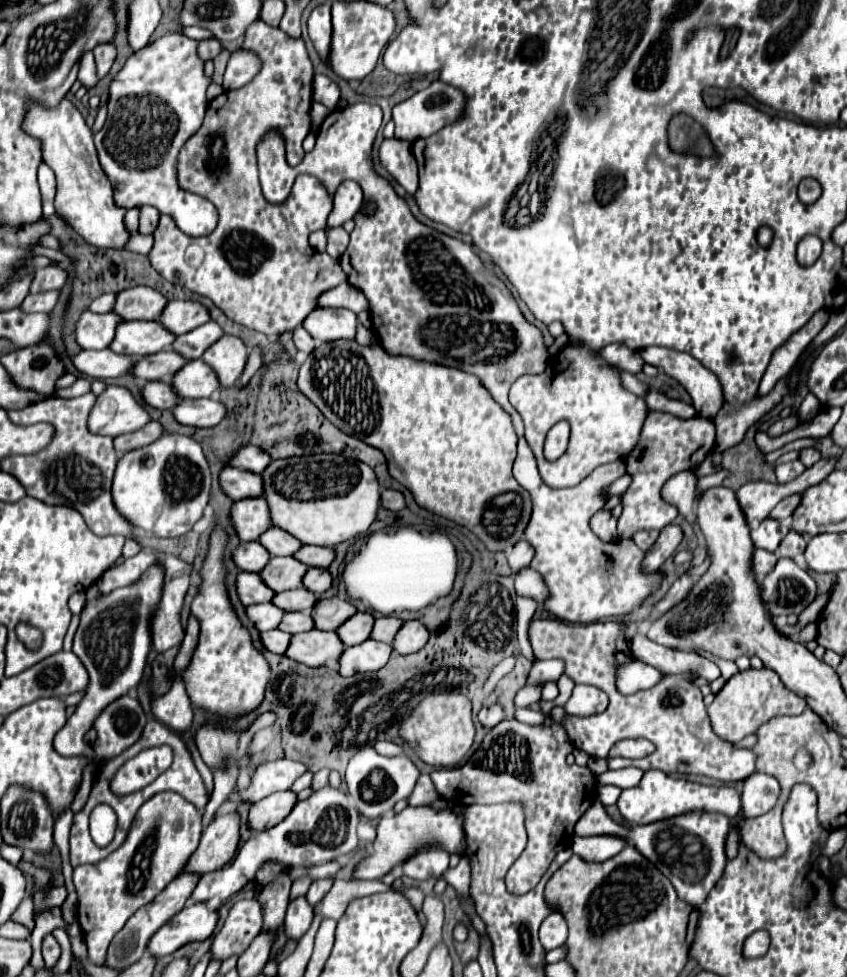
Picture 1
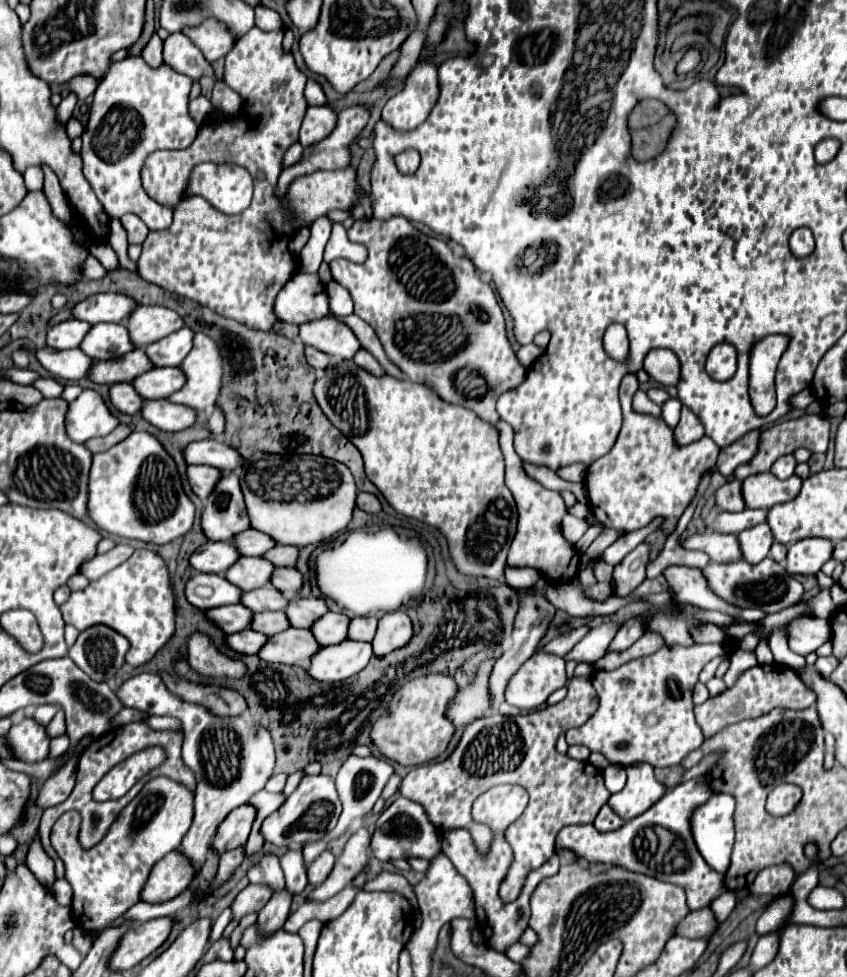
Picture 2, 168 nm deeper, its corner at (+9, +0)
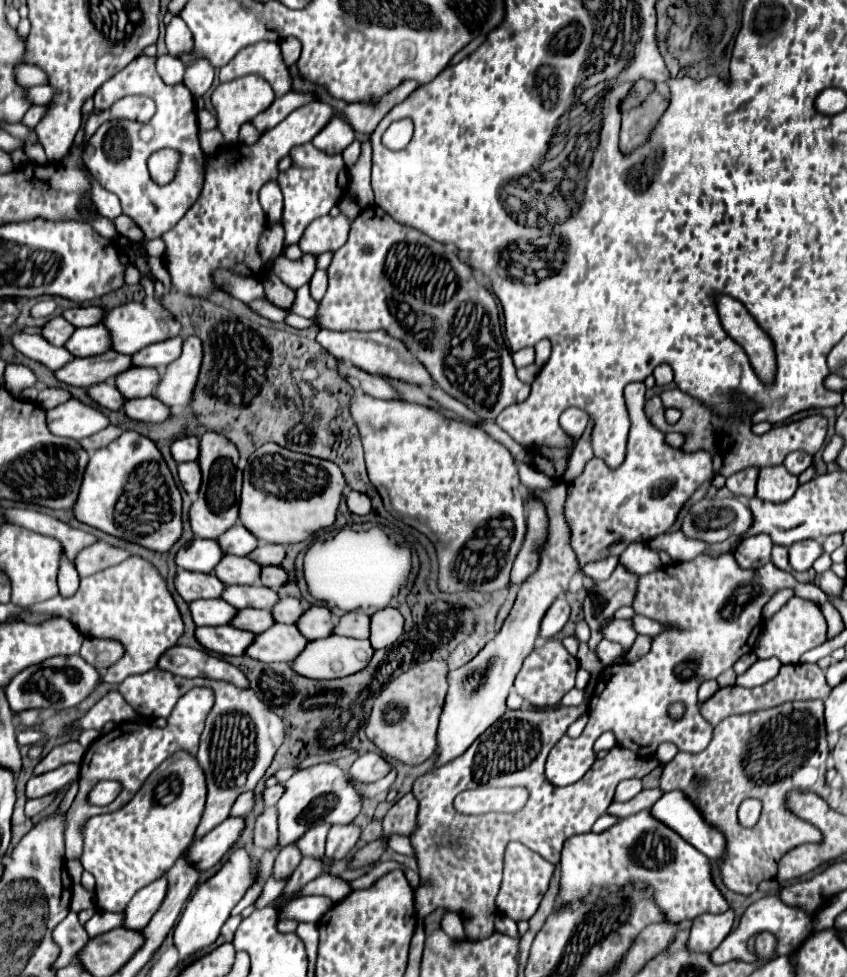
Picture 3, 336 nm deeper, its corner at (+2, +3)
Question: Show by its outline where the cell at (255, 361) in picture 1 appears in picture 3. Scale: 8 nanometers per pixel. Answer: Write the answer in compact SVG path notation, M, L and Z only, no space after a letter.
M204 432L200 440L200 456L198 464L202 470L202 484L198 490L198 498L192 502L188 510L188 520L194 536L216 540L228 528L238 522L238 506L240 506L240 490L242 490L242 470L238 468L238 450L232 442L224 440L224 436L216 436L216 432Z

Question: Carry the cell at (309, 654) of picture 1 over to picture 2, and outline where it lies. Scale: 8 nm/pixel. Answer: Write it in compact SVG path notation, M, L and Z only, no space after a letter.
M295 629L283 631L281 635L269 637L269 643L257 653L267 663L285 663L285 665L299 665L309 667L311 657L321 649L317 639L309 629Z

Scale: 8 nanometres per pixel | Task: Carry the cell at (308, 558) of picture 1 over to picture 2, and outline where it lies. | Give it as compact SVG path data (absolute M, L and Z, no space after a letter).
M277 545L273 547L273 551L265 553L263 557L267 557L269 561L273 561L273 565L281 565L281 567L295 567L297 559L299 559L299 549L291 547L291 545Z

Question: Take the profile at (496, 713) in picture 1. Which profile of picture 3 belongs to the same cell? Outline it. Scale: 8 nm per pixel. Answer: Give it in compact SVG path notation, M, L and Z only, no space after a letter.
M562 596L562 598L558 598L558 600L550 606L548 614L544 616L542 628L540 628L540 636L542 636L542 638L550 638L550 636L558 634L558 632L564 628L564 624L568 622L568 618L570 618L570 604L568 604L566 598Z

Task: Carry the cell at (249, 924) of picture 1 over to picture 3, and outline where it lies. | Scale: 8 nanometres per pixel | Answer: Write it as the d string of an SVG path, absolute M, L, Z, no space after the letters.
M296 842L282 848L276 862L274 862L274 876L276 878L290 876L296 870L296 866L300 864L300 860L302 860L302 854L300 854L300 848L298 848Z

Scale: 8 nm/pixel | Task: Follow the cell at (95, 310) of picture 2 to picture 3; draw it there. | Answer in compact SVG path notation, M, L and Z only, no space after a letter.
M76 306L70 310L64 310L62 316L76 328L84 328L84 326L94 326L100 324L104 310L98 306Z

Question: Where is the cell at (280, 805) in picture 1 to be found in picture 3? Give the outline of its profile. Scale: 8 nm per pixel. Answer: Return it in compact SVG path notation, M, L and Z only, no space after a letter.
M240 816L226 818L218 828L210 830L204 838L194 840L188 848L188 862L202 870L212 868L238 840L240 832L244 828L244 820Z

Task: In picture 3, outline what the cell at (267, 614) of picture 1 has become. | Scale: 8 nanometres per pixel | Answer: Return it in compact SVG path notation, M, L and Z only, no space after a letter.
M216 598L216 600L190 602L190 612L196 626L222 626L222 624L230 624L232 616L236 616L238 610L234 610L228 602Z

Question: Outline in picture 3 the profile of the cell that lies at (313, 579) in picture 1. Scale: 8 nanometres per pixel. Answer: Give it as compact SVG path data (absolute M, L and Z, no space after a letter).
M264 566L260 572L260 584L278 590L286 582L286 572L280 566Z

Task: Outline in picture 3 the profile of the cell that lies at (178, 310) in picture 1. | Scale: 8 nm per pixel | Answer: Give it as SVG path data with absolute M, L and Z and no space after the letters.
M146 296L142 302L128 302L128 304L106 310L102 324L108 328L110 348L120 354L128 354L128 356L146 348L148 344L162 342L162 340L168 340L180 334L180 324L166 310L160 310L160 302L154 296Z

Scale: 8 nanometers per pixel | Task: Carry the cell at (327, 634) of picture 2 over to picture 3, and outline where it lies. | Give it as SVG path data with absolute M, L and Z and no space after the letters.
M310 606L296 622L296 628L308 640L326 638L332 634L332 612L324 606Z

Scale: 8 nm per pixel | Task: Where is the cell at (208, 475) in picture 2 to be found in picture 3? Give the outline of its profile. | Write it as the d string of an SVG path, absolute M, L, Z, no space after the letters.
M196 462L178 464L178 478L188 494L196 494L200 488L200 466Z

